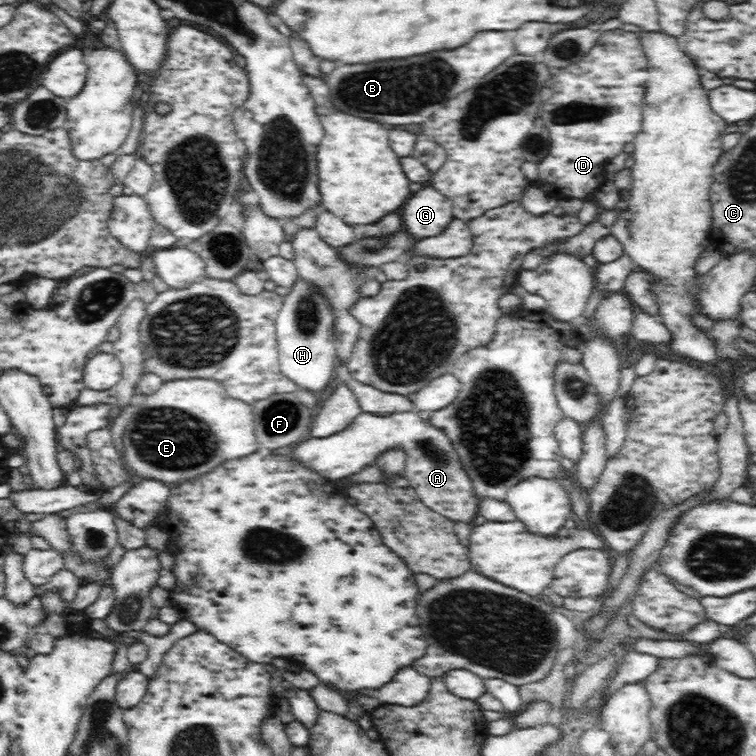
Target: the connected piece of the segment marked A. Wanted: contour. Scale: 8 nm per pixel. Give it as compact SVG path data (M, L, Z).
M413 411L389 415L361 412L344 430L324 438L308 437L289 456L336 483L372 465L375 458L383 452L400 449L406 455L406 468L400 476L408 478L420 500L428 508L450 520L473 524L478 515L478 495L472 492L472 484L468 484L464 468L460 468L460 460L456 460L458 452L454 452L454 448L448 448L448 440L444 440L444 436L440 436L440 432L430 426L428 419L422 419Z

